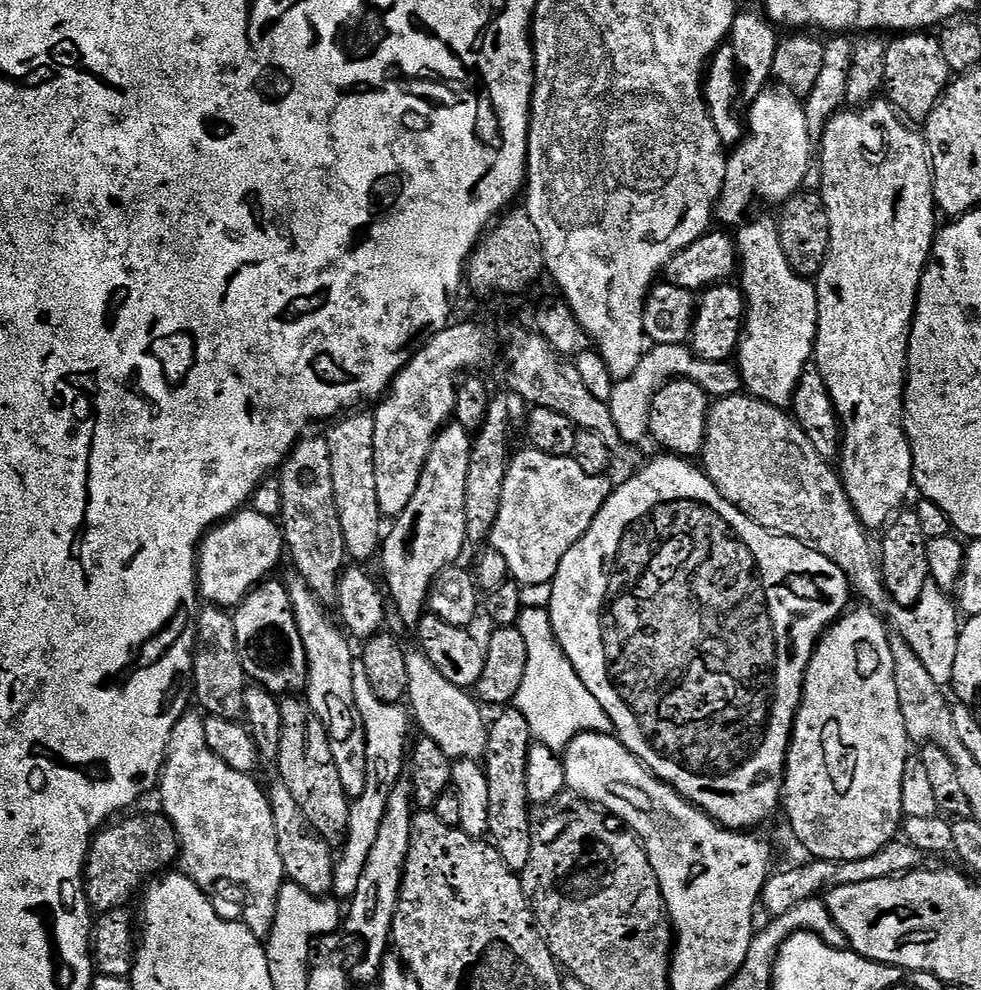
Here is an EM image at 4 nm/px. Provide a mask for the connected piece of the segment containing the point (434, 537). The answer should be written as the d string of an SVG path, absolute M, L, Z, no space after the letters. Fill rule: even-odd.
M452 422L440 429L426 458L422 478L418 478L418 490L414 490L414 498L410 498L410 506L391 521L392 529L389 532L387 529L383 537L378 561L384 567L384 580L388 583L386 596L404 624L416 626L424 619L434 585L469 543L466 474L470 470L472 442L473 437L458 423Z

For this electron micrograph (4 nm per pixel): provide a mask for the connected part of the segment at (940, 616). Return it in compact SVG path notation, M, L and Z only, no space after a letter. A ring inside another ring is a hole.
M931 578L922 588L919 602L911 609L897 611L897 633L910 645L918 656L926 672L930 674L936 685L947 687L952 681L954 662L957 661L957 642L959 640L960 621L958 622L957 607L945 597L945 591Z

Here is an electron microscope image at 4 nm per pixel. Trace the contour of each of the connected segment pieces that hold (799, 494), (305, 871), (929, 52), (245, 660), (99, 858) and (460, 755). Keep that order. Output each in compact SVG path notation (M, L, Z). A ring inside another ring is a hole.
M737 394L717 399L708 410L708 433L702 453L703 471L712 484L739 512L744 512L758 526L777 536L789 536L802 542L807 548L830 558L838 570L846 574L855 595L861 596L868 606L889 603L888 591L880 576L877 557L868 546L866 529L860 523L846 494L843 483L838 482L829 461L820 457L818 450L806 438L800 425L783 407L757 400L751 394Z
M279 782L267 789L268 804L272 807L274 818L274 834L278 838L278 854L282 858L284 875L289 881L297 884L314 897L324 898L332 892L333 857L328 857L329 845L319 836L313 834L301 814L300 807L294 802L294 796L286 786Z
M900 34L885 50L886 99L905 121L927 121L934 106L948 90L950 73L939 39L932 34Z
M269 578L257 584L234 610L232 621L245 677L277 698L288 698L305 691L308 684L307 654L285 581L276 579Z
M163 813L136 816L115 824L93 837L84 864L84 892L89 907L98 914L127 907L132 896L141 891L144 879L167 871L179 859L179 840L171 820Z
M423 653L407 655L408 703L413 719L422 728L421 732L442 748L451 760L483 759L488 741L487 721L478 712L479 703L465 690L454 686L438 670Z

